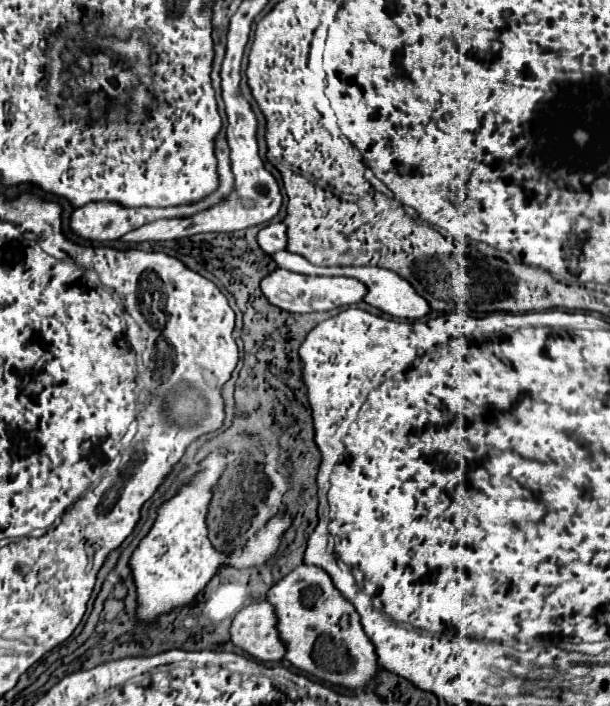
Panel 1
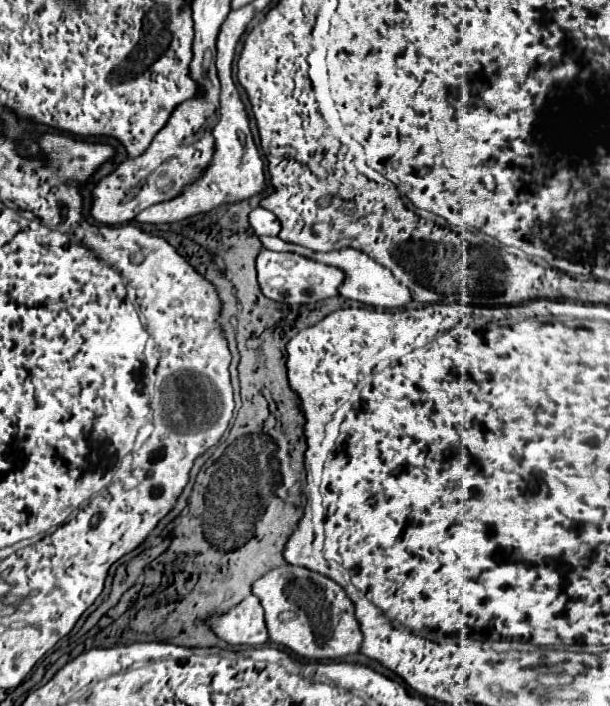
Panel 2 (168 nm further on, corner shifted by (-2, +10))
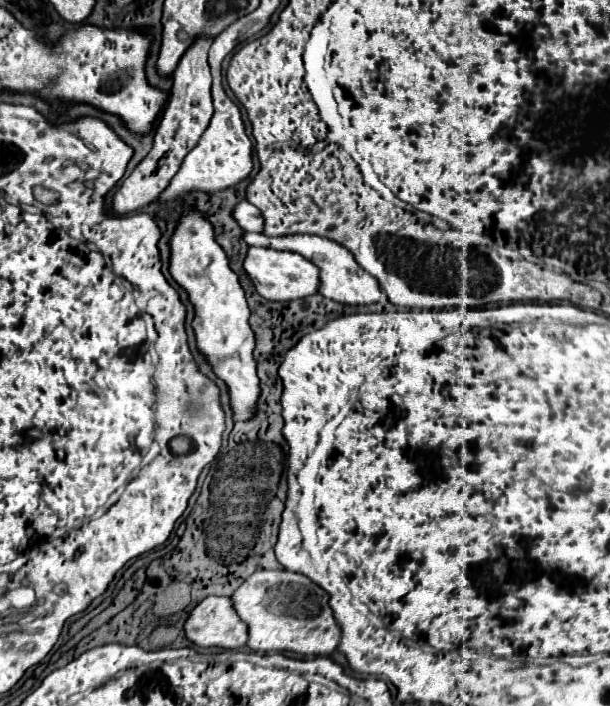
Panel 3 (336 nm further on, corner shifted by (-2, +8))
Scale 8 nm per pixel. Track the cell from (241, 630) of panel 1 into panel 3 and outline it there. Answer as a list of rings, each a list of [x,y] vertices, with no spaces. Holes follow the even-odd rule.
[[[206,597],[184,623],[188,641],[198,647],[240,649],[246,645],[246,625],[230,607],[228,597]]]

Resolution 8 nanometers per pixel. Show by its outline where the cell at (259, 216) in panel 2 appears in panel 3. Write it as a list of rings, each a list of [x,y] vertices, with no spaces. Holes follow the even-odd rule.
[[[238,201],[238,203],[234,205],[232,217],[236,219],[236,223],[238,223],[244,231],[256,231],[256,233],[260,233],[260,231],[264,229],[264,221],[262,221],[260,211],[258,211],[254,205],[246,203],[246,201]]]

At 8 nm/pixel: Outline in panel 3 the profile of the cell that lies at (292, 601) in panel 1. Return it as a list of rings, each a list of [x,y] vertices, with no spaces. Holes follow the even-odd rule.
[[[256,571],[252,577],[248,577],[232,595],[232,607],[238,613],[238,617],[248,625],[248,641],[246,645],[252,651],[258,653],[270,653],[270,651],[290,651],[298,655],[330,655],[338,647],[338,625],[334,621],[332,609],[328,605],[328,595],[322,587],[312,583],[308,577],[292,571]]]

